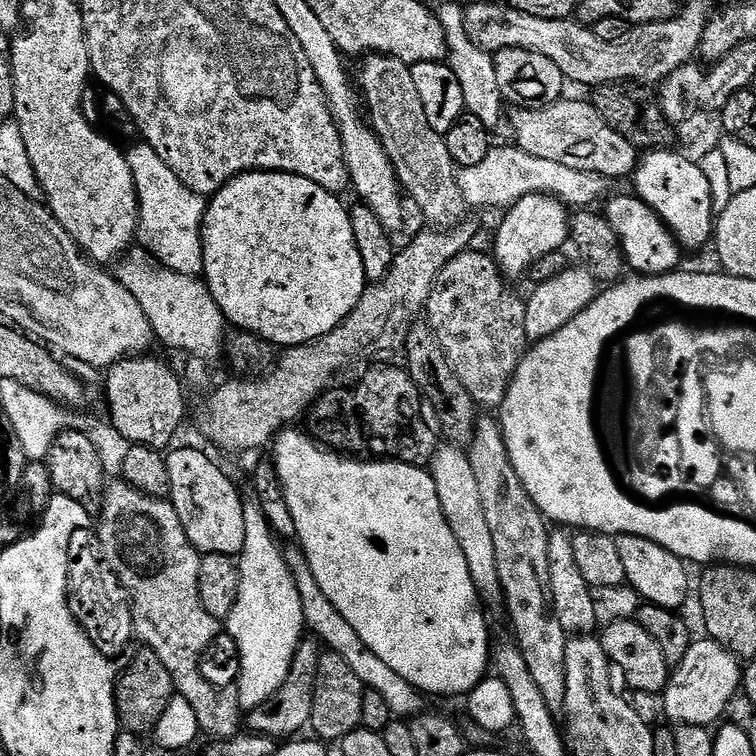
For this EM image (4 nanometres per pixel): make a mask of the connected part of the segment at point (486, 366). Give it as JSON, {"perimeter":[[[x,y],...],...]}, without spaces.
{"perimeter":[[[469,250],[458,254],[438,274],[426,309],[427,323],[442,342],[444,357],[470,390],[477,406],[496,410],[508,397],[512,375],[530,341],[526,334],[527,303],[511,292],[509,281],[491,255]]]}

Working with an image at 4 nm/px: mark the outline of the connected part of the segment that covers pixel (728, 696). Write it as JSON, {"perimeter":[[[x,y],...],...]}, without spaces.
{"perimeter":[[[711,638],[693,642],[682,662],[675,665],[668,685],[662,693],[662,710],[675,725],[711,727],[739,693],[743,683],[743,667],[739,659]]]}

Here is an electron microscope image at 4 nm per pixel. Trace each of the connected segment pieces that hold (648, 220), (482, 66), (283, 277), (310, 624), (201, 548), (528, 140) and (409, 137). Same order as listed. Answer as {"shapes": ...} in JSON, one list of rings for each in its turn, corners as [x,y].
{"shapes":[[[[635,194],[615,196],[603,205],[602,215],[610,222],[614,234],[618,234],[627,267],[641,276],[664,276],[667,272],[677,271],[681,267],[682,249],[675,234],[665,226],[658,213]]],[[[448,2],[438,8],[436,13],[446,34],[452,69],[458,76],[458,82],[462,85],[463,102],[467,113],[477,117],[489,131],[497,131],[496,128],[502,118],[504,103],[501,92],[498,90],[495,57],[483,48],[478,47],[466,34],[465,14],[462,4]]],[[[243,172],[234,176],[226,186],[217,190],[215,196],[207,201],[204,209],[204,270],[202,279],[207,284],[210,294],[214,294],[214,302],[222,310],[225,321],[233,324],[233,329],[251,332],[261,340],[267,340],[273,346],[287,350],[305,344],[311,340],[320,340],[330,330],[337,328],[340,323],[358,306],[366,287],[366,279],[362,266],[362,257],[358,252],[351,225],[351,214],[339,195],[335,192],[322,190],[318,182],[310,182],[310,178],[302,178],[285,172]]],[[[292,546],[292,549],[289,547],[285,551],[284,557],[288,563],[288,569],[292,571],[294,582],[298,586],[298,598],[302,598],[302,614],[307,631],[325,649],[337,652],[339,656],[346,658],[346,666],[350,666],[350,670],[354,670],[354,674],[358,674],[365,689],[377,691],[386,700],[393,717],[411,718],[425,711],[425,697],[420,691],[410,682],[406,682],[406,678],[401,678],[395,670],[390,670],[390,666],[386,666],[386,662],[382,662],[382,658],[378,658],[378,654],[374,654],[374,650],[370,650],[370,646],[366,646],[366,642],[362,642],[362,638],[358,638],[354,626],[350,626],[350,622],[346,622],[346,618],[342,618],[342,614],[338,614],[338,610],[334,610],[334,602],[330,602],[330,598],[326,598],[326,594],[322,594],[322,586],[318,586],[318,582],[310,570],[310,562],[304,557],[303,550],[298,546]]],[[[173,447],[166,456],[170,470],[170,501],[178,512],[187,538],[201,554],[239,557],[246,542],[245,497],[236,484],[207,456],[196,448]]],[[[561,98],[549,108],[518,108],[511,114],[512,132],[516,135],[515,147],[525,151],[526,154],[534,155],[536,158],[546,158],[547,161],[558,162],[559,165],[570,166],[573,170],[596,173],[613,181],[626,176],[631,177],[639,165],[640,152],[628,139],[614,131],[613,128],[602,118],[591,101],[568,100]]],[[[379,54],[369,55],[364,62],[360,84],[364,87],[362,100],[366,105],[366,116],[394,166],[401,189],[410,200],[412,195],[413,202],[432,223],[429,225],[433,229],[447,230],[465,223],[464,211],[468,212],[470,207],[458,188],[456,163],[450,158],[444,137],[430,130],[426,109],[422,107],[420,95],[414,86],[411,67],[398,58]]]]}

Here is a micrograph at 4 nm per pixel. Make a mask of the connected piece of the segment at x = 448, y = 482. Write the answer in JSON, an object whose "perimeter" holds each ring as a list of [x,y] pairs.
{"perimeter":[[[441,446],[437,448],[430,471],[434,478],[434,486],[438,490],[438,502],[442,502],[442,514],[446,514],[446,522],[450,530],[454,530],[454,538],[458,538],[458,546],[462,546],[462,554],[466,554],[466,566],[470,566],[470,578],[476,587],[476,595],[485,609],[505,607],[502,582],[498,578],[498,558],[494,558],[494,534],[490,534],[490,525],[486,523],[486,514],[482,511],[482,494],[478,494],[478,482],[474,479],[474,466],[470,466],[467,451],[460,446]]]}

